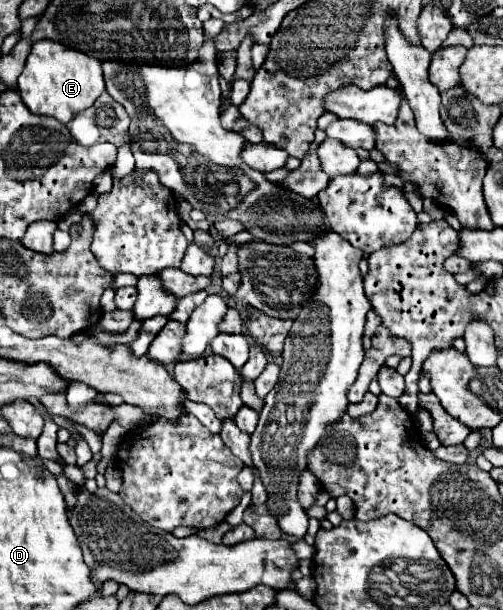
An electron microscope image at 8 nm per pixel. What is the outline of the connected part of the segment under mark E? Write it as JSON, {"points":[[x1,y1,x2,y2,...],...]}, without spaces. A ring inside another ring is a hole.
{"points":[[48,38,32,42,32,52,28,54,26,66,18,78,18,92,28,110,32,114,52,116,64,124,78,112,92,106,92,102,96,102,104,90,106,86,100,60]]}

